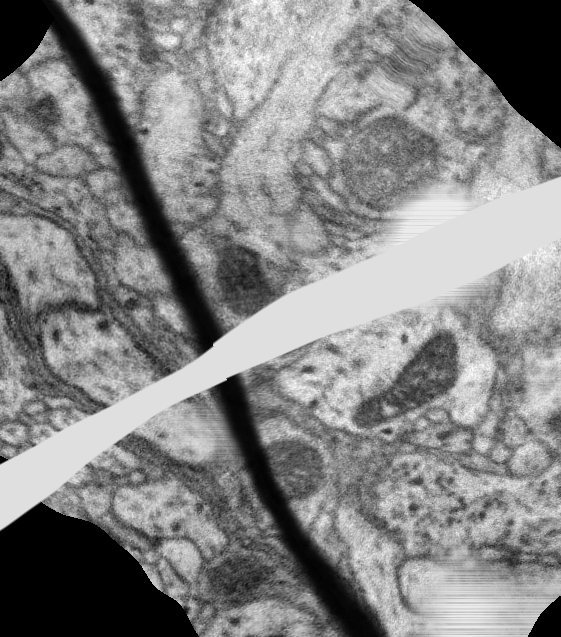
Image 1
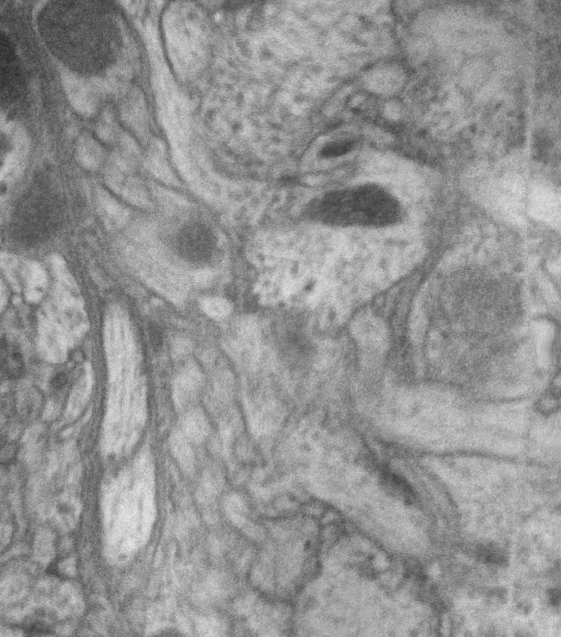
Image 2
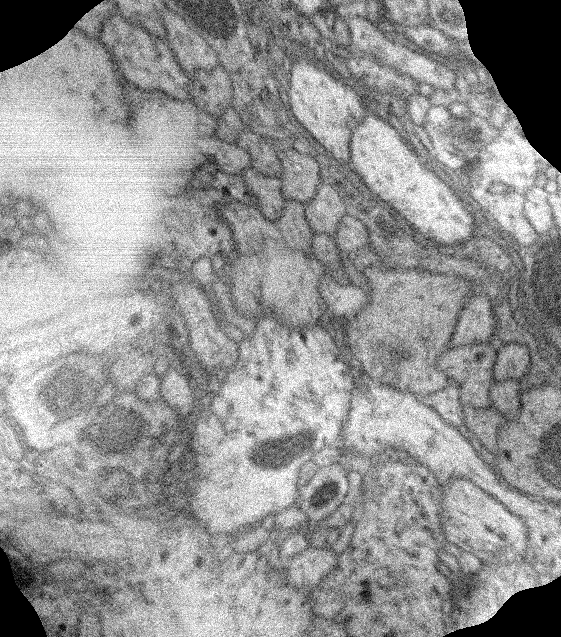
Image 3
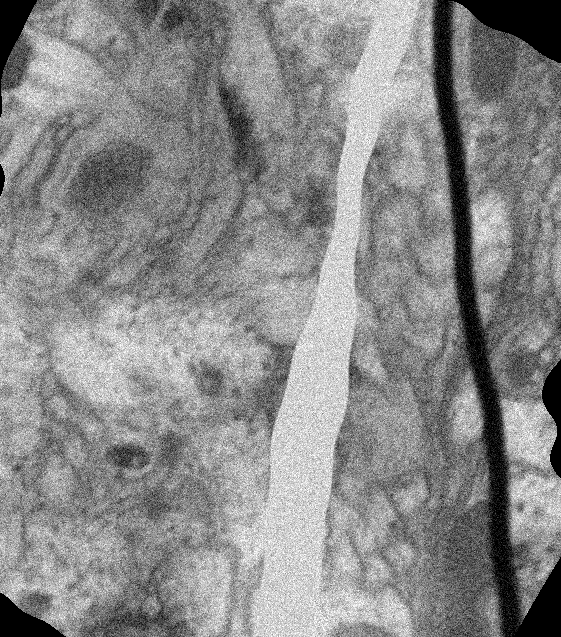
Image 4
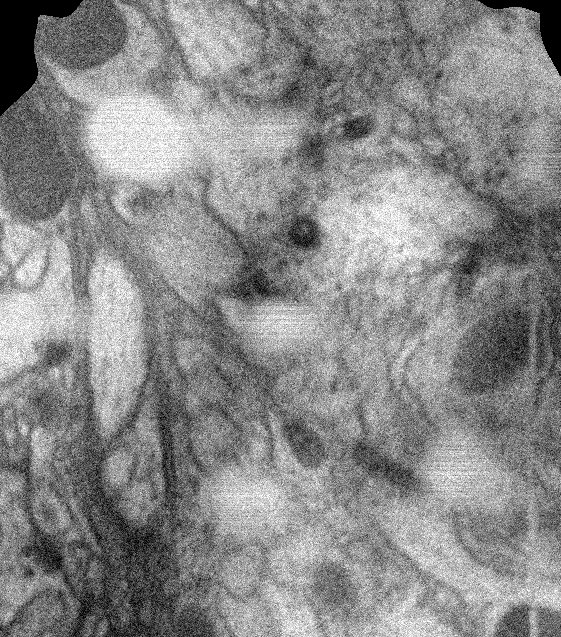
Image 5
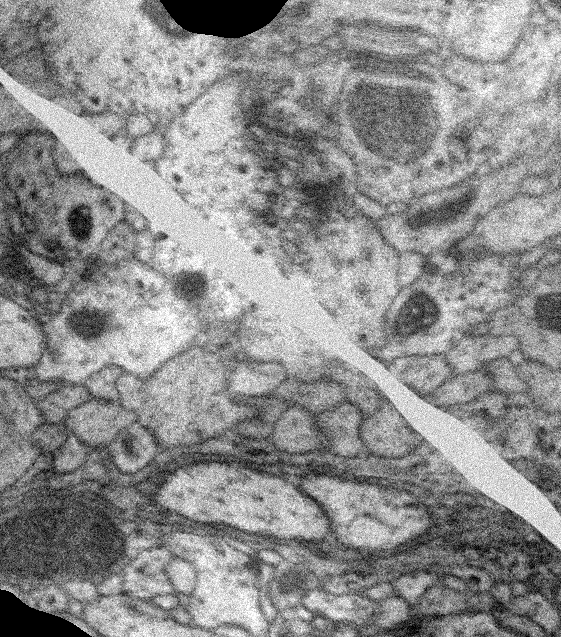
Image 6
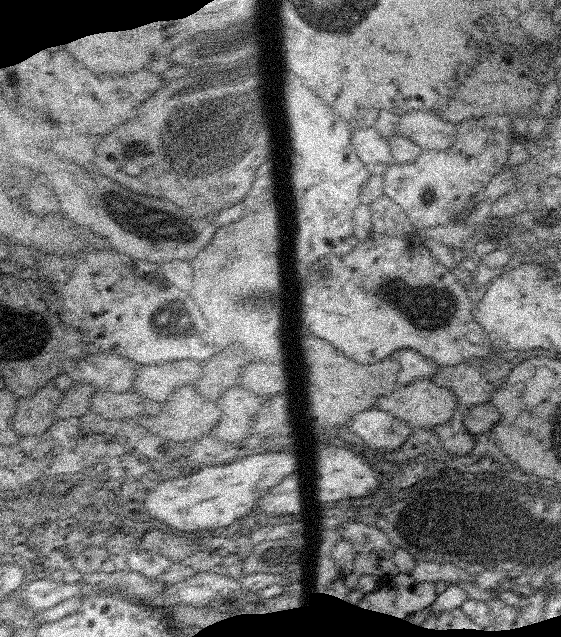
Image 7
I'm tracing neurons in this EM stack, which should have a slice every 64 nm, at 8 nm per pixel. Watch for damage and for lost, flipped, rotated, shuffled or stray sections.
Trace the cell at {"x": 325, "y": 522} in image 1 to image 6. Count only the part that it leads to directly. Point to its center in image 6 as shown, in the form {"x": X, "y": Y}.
{"x": 103, "y": 384}

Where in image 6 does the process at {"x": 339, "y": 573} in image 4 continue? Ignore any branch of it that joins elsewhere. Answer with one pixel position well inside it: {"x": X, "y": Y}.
{"x": 57, "y": 406}

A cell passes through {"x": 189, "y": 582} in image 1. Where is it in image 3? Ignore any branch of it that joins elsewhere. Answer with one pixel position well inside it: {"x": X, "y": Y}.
{"x": 537, "y": 213}

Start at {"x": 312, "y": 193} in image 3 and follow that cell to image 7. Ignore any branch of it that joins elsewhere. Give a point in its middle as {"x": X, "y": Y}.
{"x": 187, "y": 416}

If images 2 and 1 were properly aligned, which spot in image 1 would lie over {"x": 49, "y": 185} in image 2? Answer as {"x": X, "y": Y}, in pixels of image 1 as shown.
{"x": 283, "y": 579}

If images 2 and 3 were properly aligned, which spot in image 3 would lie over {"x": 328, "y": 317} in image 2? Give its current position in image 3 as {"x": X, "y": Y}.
{"x": 258, "y": 342}

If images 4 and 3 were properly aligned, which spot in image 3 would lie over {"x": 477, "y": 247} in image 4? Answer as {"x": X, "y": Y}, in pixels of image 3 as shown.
{"x": 328, "y": 115}

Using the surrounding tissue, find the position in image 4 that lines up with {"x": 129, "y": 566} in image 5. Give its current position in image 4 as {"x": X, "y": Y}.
{"x": 522, "y": 174}

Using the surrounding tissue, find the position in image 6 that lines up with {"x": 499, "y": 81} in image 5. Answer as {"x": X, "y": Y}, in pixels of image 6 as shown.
{"x": 97, "y": 47}

